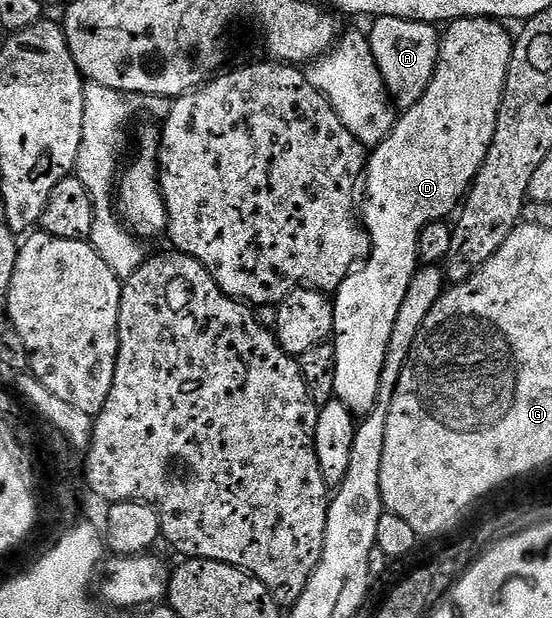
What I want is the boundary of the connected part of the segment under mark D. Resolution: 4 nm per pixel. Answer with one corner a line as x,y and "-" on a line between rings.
482,18
457,19
448,24
440,36
437,68
429,88
418,103
402,114
405,115
402,119
400,116
394,122
393,132
368,156
363,176
365,208
362,211
360,208
359,215
371,248
367,255
369,264
365,271
358,270
348,275
337,288
333,299
335,325
331,346
337,362
336,398
347,405
354,416
368,416
377,406
379,383
383,365
387,361
391,331
395,329
399,309
404,305
407,291
411,289
411,281
419,270
417,254
421,251
421,234
432,223
447,218
449,214
452,216
462,206
469,188
477,180
477,174
489,156
489,150
493,148
515,42
514,36
509,36
501,27
504,26
498,20

